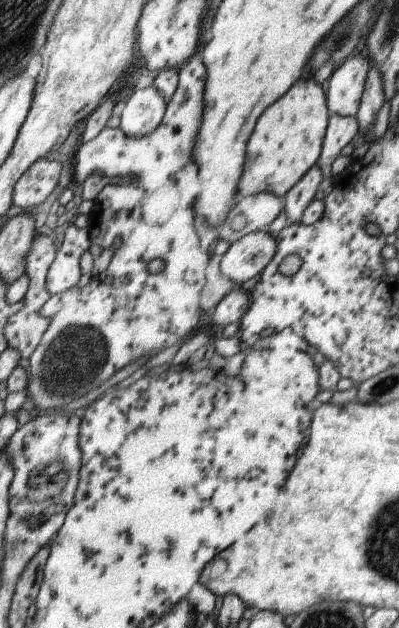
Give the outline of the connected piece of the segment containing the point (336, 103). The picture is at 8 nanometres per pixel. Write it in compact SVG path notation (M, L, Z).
M368 52L348 57L333 73L327 88L330 111L342 116L357 116L367 90L372 60Z

